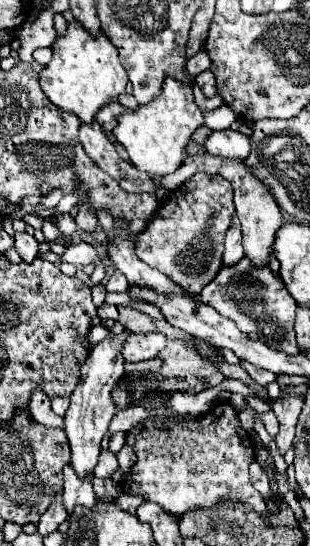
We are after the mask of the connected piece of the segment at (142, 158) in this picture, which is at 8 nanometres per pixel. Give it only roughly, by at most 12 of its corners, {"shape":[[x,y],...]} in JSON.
{"shape":[[164,77],[114,137],[154,177],[176,171],[204,125],[190,85]]}

